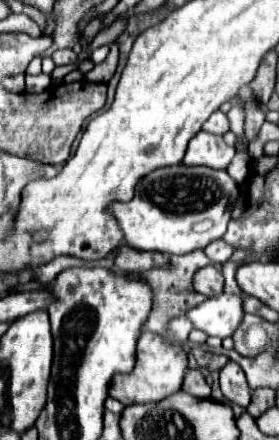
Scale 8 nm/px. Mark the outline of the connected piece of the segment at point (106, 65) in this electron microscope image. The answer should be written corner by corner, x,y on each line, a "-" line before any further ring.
113,43
113,45
111,45
111,53
107,55
107,59
105,59
101,65
95,65
95,67
85,75
85,79
87,79
87,81
93,81
93,83
109,83
109,79
113,77
115,69
117,69
117,63
119,63
119,45

